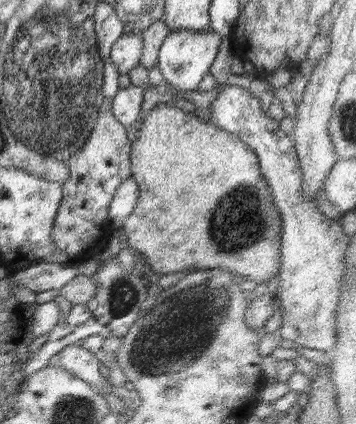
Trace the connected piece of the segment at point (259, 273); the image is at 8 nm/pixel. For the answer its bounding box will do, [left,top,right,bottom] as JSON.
[124,104,282,291]

